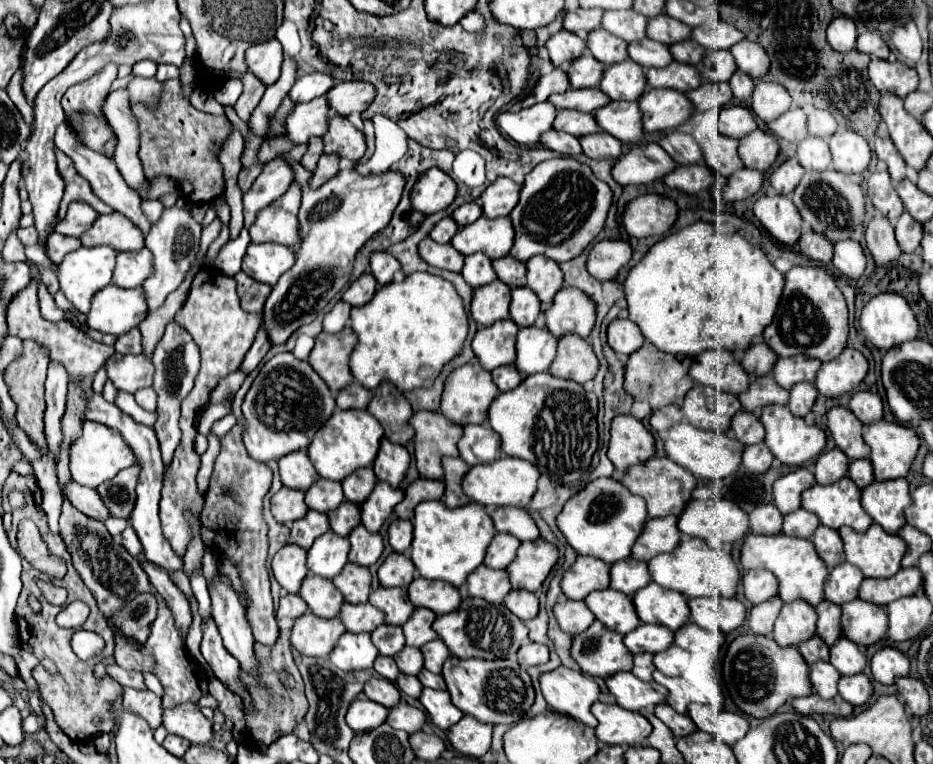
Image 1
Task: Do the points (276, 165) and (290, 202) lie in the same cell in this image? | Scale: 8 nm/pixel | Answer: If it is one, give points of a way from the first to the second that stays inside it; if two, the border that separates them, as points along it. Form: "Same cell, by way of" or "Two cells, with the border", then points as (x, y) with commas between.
Two cells, with the border (249, 229), (256, 221), (257, 215), (264, 208), (272, 205), (272, 202), (281, 198), (288, 191), (292, 182), (295, 181)

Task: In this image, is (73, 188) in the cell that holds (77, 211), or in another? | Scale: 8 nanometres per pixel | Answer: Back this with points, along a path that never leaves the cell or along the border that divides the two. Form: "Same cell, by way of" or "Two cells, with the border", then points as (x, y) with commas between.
Two cells, with the border (57, 221), (65, 218), (68, 206), (75, 201), (89, 204), (99, 215)

